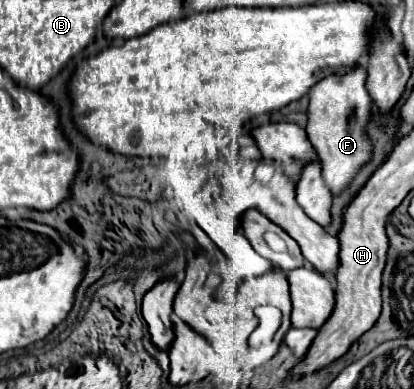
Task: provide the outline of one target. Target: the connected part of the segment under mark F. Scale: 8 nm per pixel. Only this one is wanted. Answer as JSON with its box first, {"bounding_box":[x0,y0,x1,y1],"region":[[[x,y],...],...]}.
{"bounding_box":[306,66,374,196],"region":[[[356,66],[346,76],[326,76],[310,90],[306,132],[320,154],[324,182],[332,196],[340,196],[360,174],[360,170],[372,160],[374,144],[366,132],[372,100],[364,88],[364,80],[366,70]]]}

